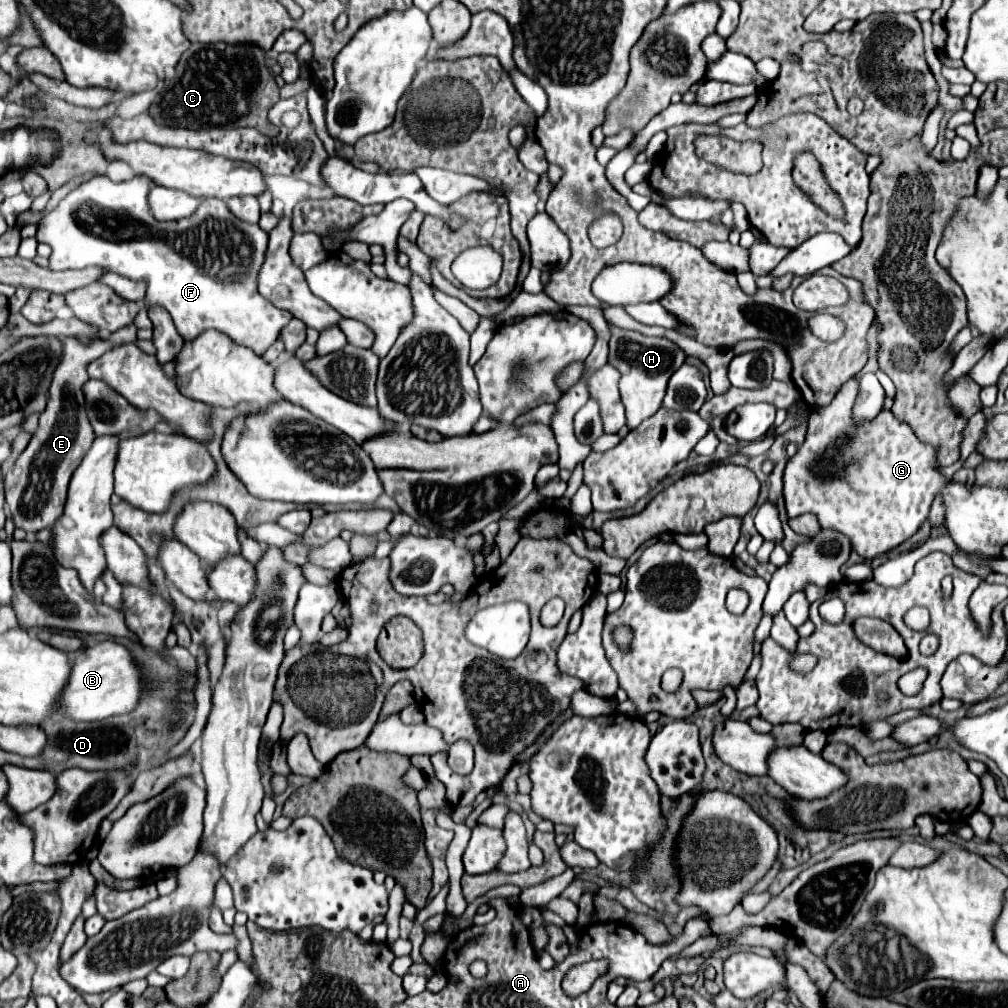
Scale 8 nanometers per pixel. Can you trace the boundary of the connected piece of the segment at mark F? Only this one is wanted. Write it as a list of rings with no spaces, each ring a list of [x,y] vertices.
[[[94,176],[92,180],[76,186],[38,224],[36,240],[52,248],[50,268],[70,270],[98,266],[104,272],[116,272],[128,280],[146,282],[144,304],[150,308],[158,306],[166,310],[184,342],[192,342],[206,330],[218,330],[232,342],[262,354],[270,344],[278,340],[282,326],[292,320],[292,314],[276,310],[276,306],[264,302],[256,290],[256,276],[262,266],[268,234],[262,232],[258,224],[238,222],[238,218],[226,210],[226,204],[218,202],[216,198],[202,200],[200,208],[188,220],[158,222],[150,212],[148,192],[150,178],[146,176],[134,176],[130,182],[112,182],[108,176]]]

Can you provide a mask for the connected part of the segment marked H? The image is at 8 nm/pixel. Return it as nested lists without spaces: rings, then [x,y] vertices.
[[[612,328],[608,364],[618,368],[618,372],[622,374],[620,394],[626,406],[626,418],[628,418],[626,426],[630,430],[634,430],[636,426],[640,426],[640,422],[658,412],[666,392],[666,382],[670,380],[670,374],[674,374],[674,370],[678,370],[678,366],[684,364],[684,360],[686,354],[682,352],[682,348],[678,348],[668,338],[654,338],[654,336],[644,336],[636,330]]]

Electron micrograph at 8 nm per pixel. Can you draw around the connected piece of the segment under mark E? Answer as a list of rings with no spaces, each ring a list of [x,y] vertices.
[[[124,326],[118,332],[104,334],[94,342],[80,342],[78,338],[60,338],[62,358],[54,370],[52,384],[48,388],[48,402],[38,420],[38,430],[32,434],[30,444],[14,462],[10,474],[6,474],[6,502],[18,528],[50,528],[62,516],[66,504],[68,482],[84,452],[94,440],[94,430],[82,408],[82,382],[88,380],[88,362],[100,358],[104,352],[116,346],[130,344],[136,338],[136,326]]]

